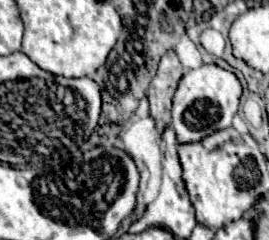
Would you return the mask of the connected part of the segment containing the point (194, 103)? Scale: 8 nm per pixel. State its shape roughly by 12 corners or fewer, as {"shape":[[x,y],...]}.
{"shape":[[216,65],[186,71],[172,105],[178,143],[249,133],[242,87]]}

